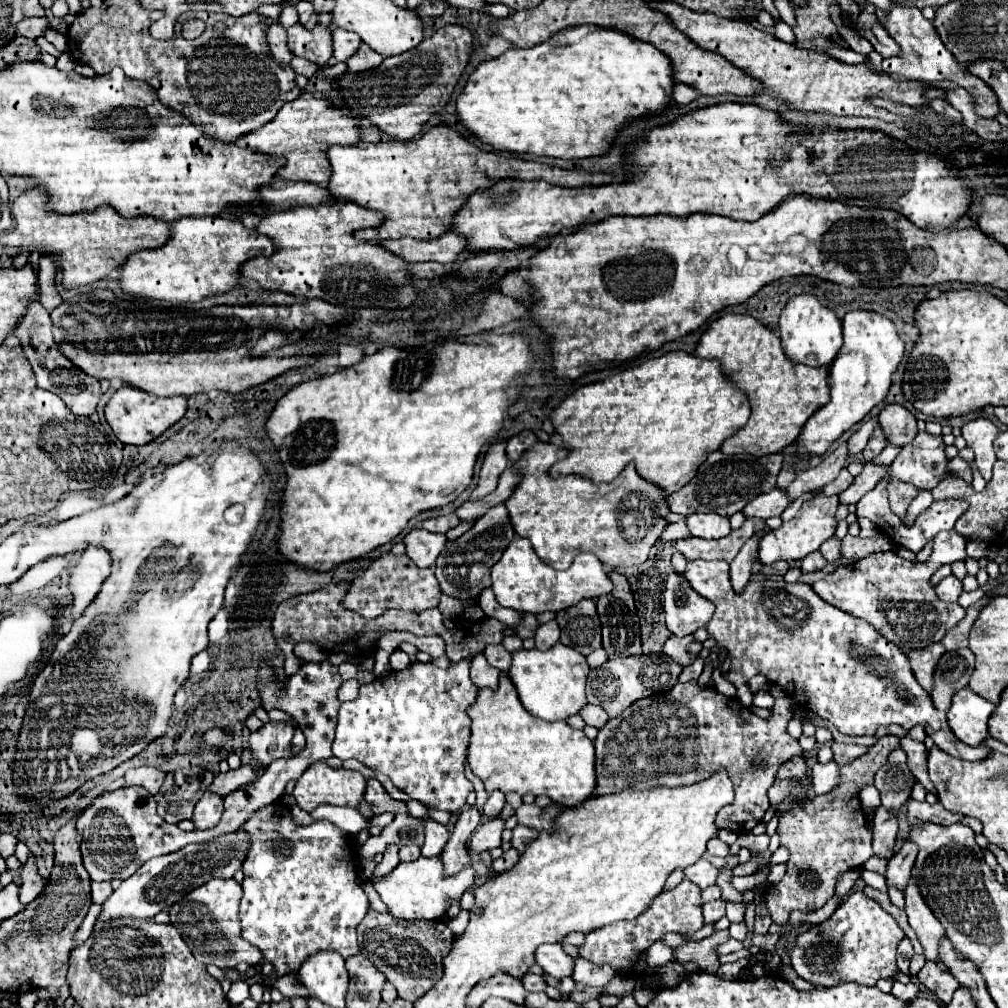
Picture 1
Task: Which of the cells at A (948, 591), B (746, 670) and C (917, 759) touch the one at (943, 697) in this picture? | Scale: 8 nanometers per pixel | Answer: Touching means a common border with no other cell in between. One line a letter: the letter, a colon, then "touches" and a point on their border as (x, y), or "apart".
A: apart
B: touches (933, 704)
C: apart

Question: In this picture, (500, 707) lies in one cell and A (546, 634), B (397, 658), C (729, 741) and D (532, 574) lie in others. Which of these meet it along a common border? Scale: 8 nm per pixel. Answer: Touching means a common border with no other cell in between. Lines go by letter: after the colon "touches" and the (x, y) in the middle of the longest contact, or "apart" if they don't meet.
A: apart
B: apart
C: touches (594, 769)
D: apart

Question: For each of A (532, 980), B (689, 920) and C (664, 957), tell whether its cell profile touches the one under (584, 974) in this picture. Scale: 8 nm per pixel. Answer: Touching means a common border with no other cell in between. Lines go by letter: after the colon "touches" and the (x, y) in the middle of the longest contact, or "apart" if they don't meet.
A: apart
B: touches (598, 965)
C: apart

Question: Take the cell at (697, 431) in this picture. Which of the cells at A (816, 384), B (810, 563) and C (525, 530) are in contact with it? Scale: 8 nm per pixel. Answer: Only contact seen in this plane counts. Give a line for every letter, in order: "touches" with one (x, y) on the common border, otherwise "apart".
A: touches (735, 386)
B: apart
C: touches (602, 482)

